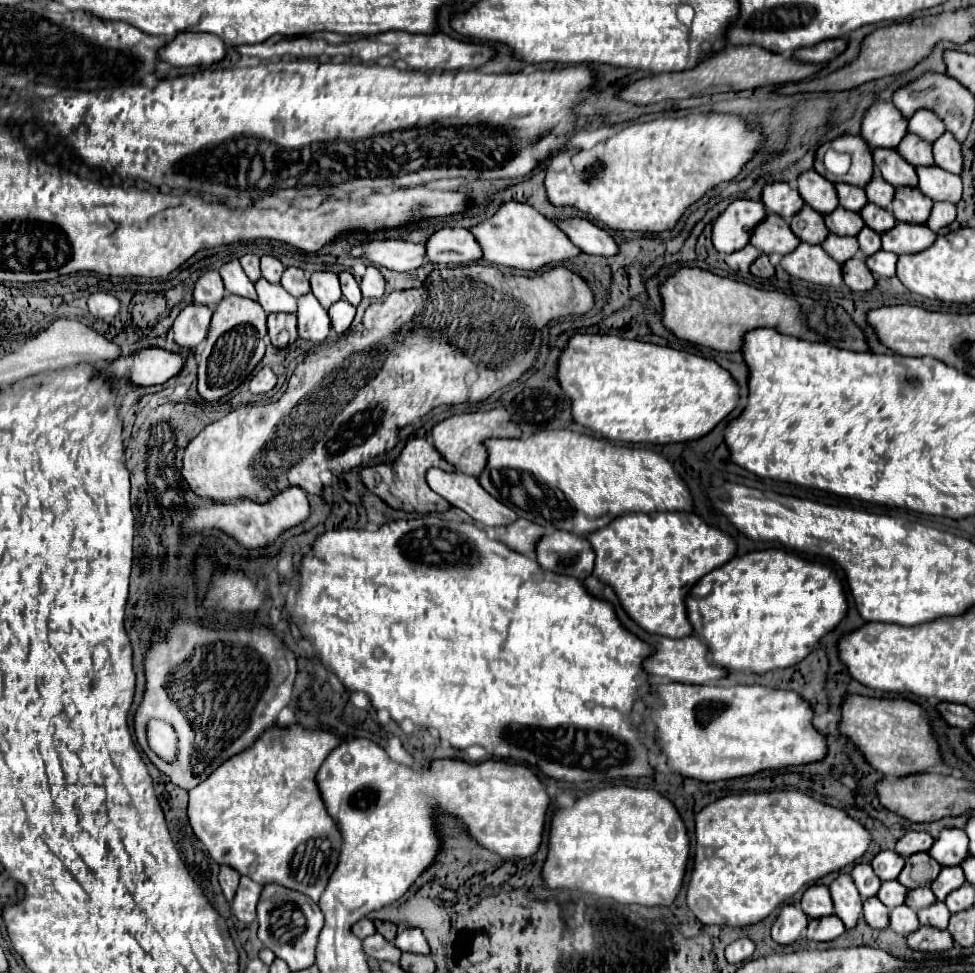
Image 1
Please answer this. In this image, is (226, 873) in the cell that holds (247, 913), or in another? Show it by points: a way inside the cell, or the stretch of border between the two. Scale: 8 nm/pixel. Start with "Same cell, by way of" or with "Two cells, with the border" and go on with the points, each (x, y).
Two cells, with the border (230, 903), (233, 901), (233, 898), (237, 893), (240, 884), (240, 876)

